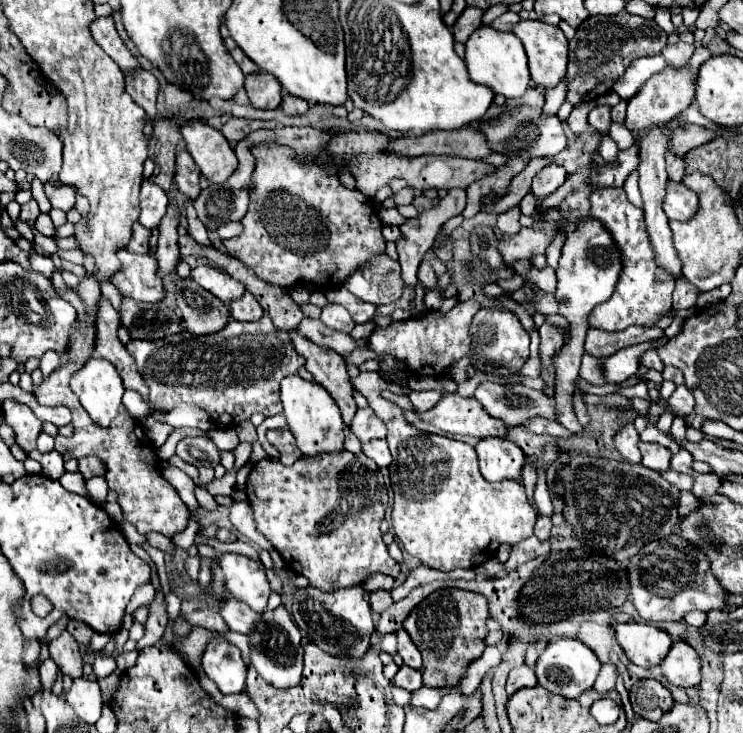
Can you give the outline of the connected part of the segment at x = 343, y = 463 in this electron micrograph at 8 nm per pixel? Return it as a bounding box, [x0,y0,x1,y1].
[246,452,400,592]

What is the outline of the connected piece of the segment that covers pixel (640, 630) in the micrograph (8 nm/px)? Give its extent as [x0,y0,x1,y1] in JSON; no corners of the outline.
[614,622,672,668]

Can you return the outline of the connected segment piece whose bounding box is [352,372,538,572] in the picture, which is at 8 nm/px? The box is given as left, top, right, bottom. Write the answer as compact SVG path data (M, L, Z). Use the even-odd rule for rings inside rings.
M360 372L356 378L352 378L352 384L356 390L360 390L370 408L376 412L376 416L384 422L388 434L386 442L392 452L392 464L390 464L390 480L392 480L392 490L394 490L394 512L392 512L392 526L394 534L400 538L404 544L404 550L410 556L416 556L422 560L422 564L442 570L442 572L452 572L456 568L476 568L482 562L476 560L490 560L496 554L496 548L500 544L518 544L522 540L530 537L534 533L534 526L538 515L529 505L526 499L525 488L518 482L500 482L500 486L492 486L490 482L484 482L480 470L478 470L478 456L476 450L460 440L450 440L444 436L436 434L426 434L416 428L412 428L404 416L402 410L384 400L380 392L384 390L384 382L376 372Z

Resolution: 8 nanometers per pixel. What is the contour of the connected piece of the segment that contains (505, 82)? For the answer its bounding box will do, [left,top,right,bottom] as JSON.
[464,26,530,98]

